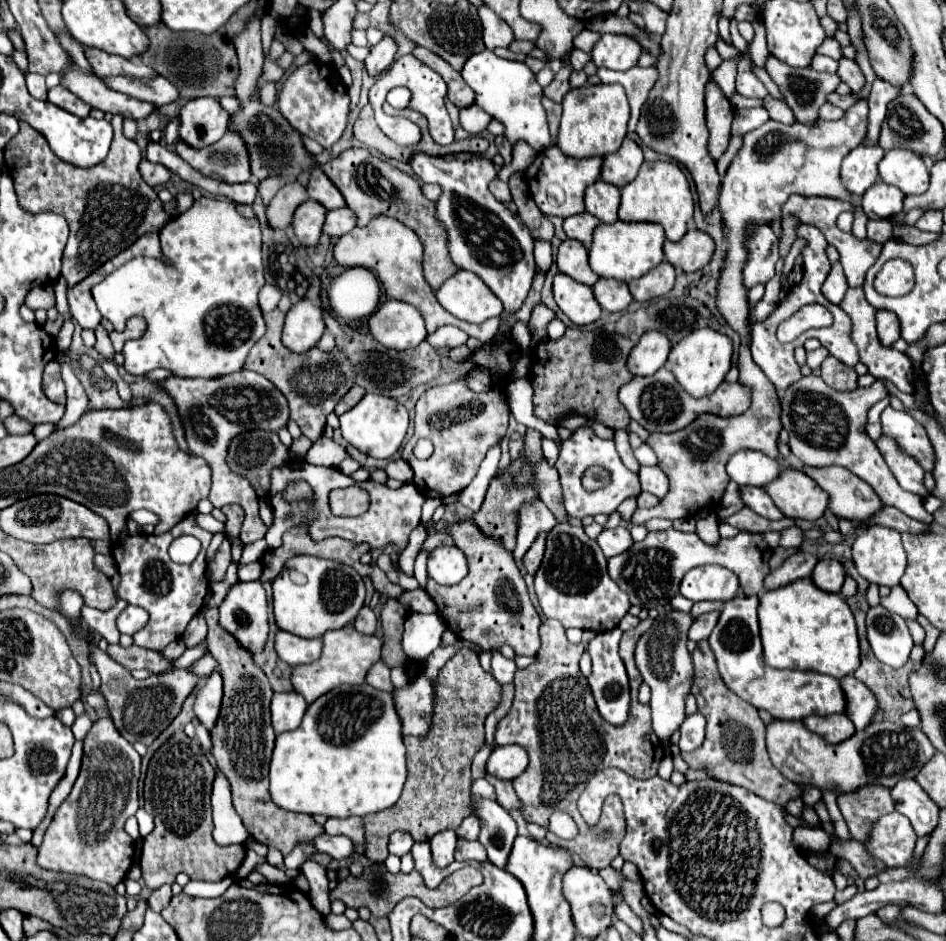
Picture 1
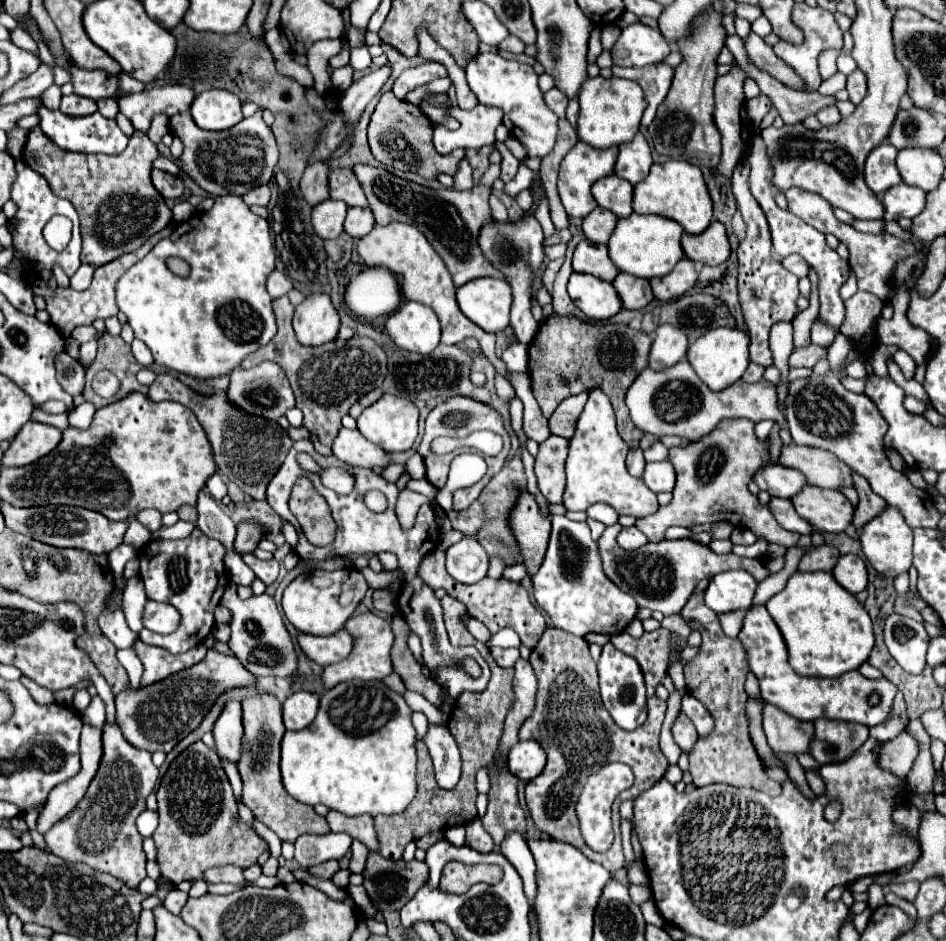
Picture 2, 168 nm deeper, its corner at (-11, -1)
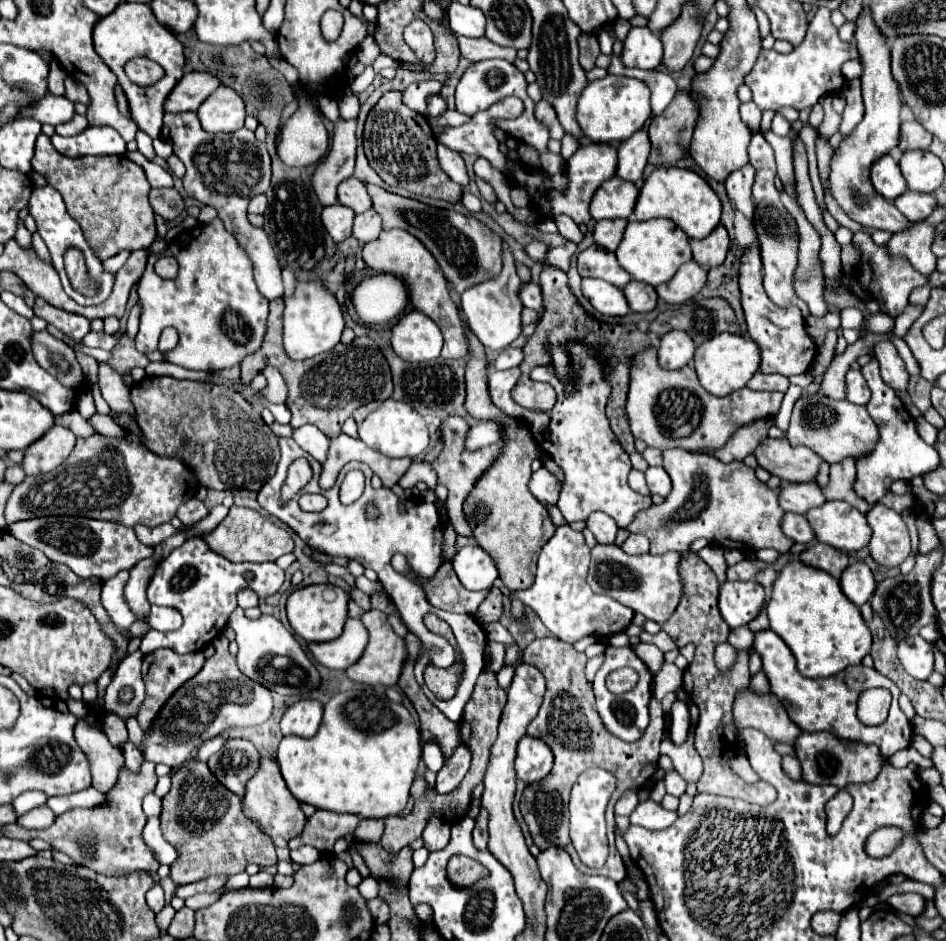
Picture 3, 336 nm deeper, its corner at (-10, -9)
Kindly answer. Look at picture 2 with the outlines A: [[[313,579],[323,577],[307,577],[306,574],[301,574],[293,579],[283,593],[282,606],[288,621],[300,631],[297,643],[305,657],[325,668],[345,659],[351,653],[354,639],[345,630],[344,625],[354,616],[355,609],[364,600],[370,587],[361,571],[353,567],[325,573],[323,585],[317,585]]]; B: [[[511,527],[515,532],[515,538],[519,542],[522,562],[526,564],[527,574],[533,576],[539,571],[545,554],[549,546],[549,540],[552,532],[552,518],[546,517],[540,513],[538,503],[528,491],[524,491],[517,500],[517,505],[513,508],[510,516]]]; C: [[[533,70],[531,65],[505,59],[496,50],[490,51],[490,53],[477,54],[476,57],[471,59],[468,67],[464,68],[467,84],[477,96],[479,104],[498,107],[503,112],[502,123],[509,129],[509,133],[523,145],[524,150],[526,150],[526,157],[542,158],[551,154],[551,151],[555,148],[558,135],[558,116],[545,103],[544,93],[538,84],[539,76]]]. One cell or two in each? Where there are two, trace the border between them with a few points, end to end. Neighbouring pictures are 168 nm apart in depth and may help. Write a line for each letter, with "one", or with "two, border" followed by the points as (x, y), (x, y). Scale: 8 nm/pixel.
A: two, border (344, 628), (328, 635), (299, 632)
B: one
C: one

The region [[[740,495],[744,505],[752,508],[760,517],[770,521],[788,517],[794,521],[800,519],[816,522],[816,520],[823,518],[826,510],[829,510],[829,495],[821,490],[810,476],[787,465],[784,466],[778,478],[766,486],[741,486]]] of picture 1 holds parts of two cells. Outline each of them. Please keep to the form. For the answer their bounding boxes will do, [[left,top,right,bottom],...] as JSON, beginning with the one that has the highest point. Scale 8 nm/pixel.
[[763,466,829,520],[740,486,784,521]]

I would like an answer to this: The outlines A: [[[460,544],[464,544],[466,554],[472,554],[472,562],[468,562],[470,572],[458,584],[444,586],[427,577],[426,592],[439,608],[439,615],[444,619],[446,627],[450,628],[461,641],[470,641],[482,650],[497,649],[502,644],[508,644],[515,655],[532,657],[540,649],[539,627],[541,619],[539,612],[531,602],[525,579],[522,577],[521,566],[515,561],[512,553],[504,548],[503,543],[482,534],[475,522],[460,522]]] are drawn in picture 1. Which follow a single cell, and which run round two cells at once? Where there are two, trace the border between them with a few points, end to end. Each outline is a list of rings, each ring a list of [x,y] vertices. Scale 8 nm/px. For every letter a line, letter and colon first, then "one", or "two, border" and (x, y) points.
A: one

